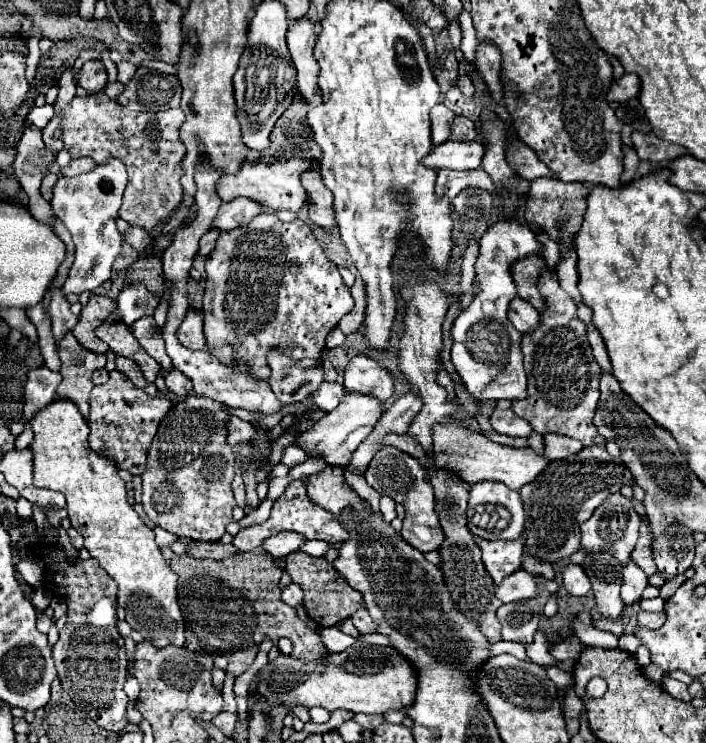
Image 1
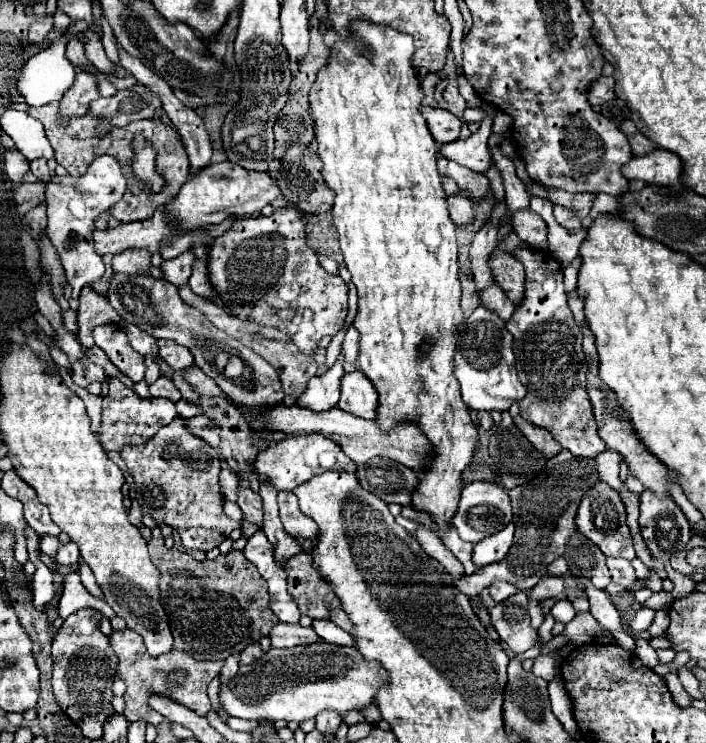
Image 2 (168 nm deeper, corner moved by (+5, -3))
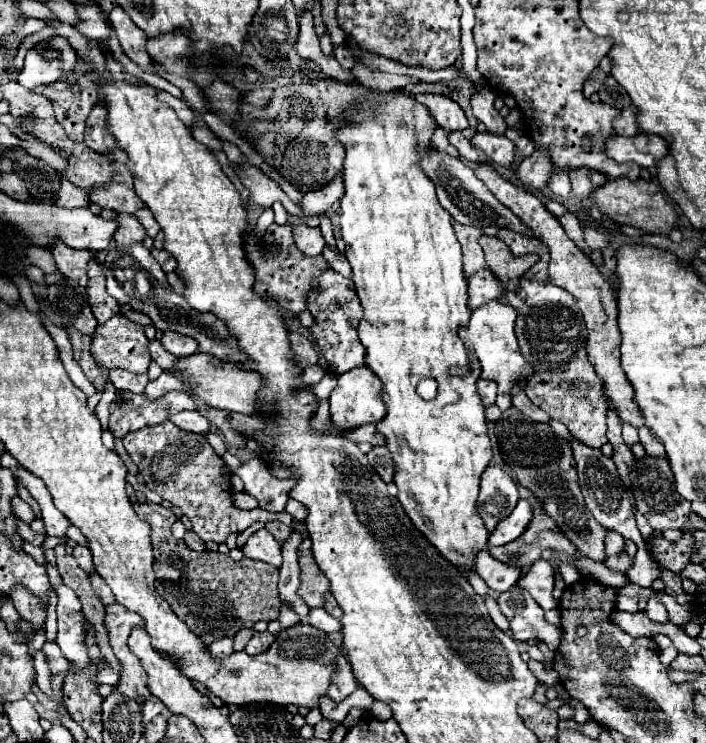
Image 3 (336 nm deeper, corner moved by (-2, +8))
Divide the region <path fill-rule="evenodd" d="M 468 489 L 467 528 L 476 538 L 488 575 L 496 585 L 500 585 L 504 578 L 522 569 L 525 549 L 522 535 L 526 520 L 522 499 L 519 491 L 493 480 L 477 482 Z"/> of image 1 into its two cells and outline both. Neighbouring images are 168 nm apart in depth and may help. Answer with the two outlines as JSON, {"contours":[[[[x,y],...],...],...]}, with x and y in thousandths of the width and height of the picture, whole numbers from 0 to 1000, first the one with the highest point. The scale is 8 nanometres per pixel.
{"contours":[[[[684,646],[663,654],[661,711],[673,724],[704,728],[728,727],[741,720],[744,689],[735,661],[720,658],[715,651]]],[[[674,724],[681,740],[681,754],[691,774],[703,787],[739,766],[742,755],[744,725],[691,728]]]]}

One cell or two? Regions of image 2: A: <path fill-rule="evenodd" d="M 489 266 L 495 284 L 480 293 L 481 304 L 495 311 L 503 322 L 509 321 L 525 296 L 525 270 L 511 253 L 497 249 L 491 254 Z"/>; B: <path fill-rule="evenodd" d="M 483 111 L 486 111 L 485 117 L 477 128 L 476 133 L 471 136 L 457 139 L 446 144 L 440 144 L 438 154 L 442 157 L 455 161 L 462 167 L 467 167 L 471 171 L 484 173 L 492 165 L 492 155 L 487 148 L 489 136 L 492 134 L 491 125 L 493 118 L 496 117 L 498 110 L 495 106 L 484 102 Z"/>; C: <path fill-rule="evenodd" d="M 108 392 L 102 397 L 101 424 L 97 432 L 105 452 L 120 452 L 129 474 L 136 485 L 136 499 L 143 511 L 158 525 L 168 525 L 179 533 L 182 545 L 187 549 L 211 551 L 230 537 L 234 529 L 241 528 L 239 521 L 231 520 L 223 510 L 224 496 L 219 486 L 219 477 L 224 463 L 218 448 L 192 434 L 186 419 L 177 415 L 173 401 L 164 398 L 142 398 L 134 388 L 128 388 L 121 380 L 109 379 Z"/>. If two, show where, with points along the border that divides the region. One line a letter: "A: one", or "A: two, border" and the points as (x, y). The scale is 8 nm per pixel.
A: two, border (495, 284), (500, 287), (516, 306)
B: one
C: two, border (178, 416), (164, 424), (144, 442), (140, 444), (127, 444), (120, 452)

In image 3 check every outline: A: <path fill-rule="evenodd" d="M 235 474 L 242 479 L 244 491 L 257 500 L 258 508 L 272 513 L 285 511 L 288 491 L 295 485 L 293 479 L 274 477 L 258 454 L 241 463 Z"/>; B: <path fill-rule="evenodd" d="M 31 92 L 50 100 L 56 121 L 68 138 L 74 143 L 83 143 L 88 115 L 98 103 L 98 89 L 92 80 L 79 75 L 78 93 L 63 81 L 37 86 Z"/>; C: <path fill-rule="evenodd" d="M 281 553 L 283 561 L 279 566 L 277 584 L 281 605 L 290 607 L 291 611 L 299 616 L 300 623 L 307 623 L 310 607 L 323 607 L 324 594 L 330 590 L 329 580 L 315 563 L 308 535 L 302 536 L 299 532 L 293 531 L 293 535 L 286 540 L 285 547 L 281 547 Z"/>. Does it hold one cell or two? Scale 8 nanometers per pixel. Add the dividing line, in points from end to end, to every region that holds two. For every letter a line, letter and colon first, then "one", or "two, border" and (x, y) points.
A: one
B: one
C: two, border (303, 536), (299, 541), (296, 551), (300, 573), (297, 594), (309, 607)

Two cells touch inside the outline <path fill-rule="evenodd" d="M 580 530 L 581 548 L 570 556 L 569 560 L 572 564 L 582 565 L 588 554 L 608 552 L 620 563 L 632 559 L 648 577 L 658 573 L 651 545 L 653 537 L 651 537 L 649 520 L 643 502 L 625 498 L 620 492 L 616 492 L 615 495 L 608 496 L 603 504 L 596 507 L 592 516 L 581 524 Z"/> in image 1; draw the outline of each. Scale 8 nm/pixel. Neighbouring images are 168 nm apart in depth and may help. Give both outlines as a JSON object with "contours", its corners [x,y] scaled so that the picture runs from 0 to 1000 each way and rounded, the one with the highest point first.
{"contours":[[[[878,662],[861,668],[854,678],[844,682],[839,694],[829,700],[827,705],[823,705],[823,738],[807,748],[807,756],[824,760],[833,746],[843,746],[844,743],[861,743],[878,758],[894,754],[895,743],[905,723],[905,708],[907,697],[897,681],[895,672],[885,670]]],[[[897,672],[897,681],[899,682],[901,690],[907,697],[907,708],[905,723],[901,736],[898,736],[895,743],[894,752],[902,762],[905,762],[905,764],[909,764],[909,767],[912,767],[919,777],[932,771],[922,734],[925,723],[922,723],[919,700],[916,697],[916,690],[911,676],[902,676]]]]}

